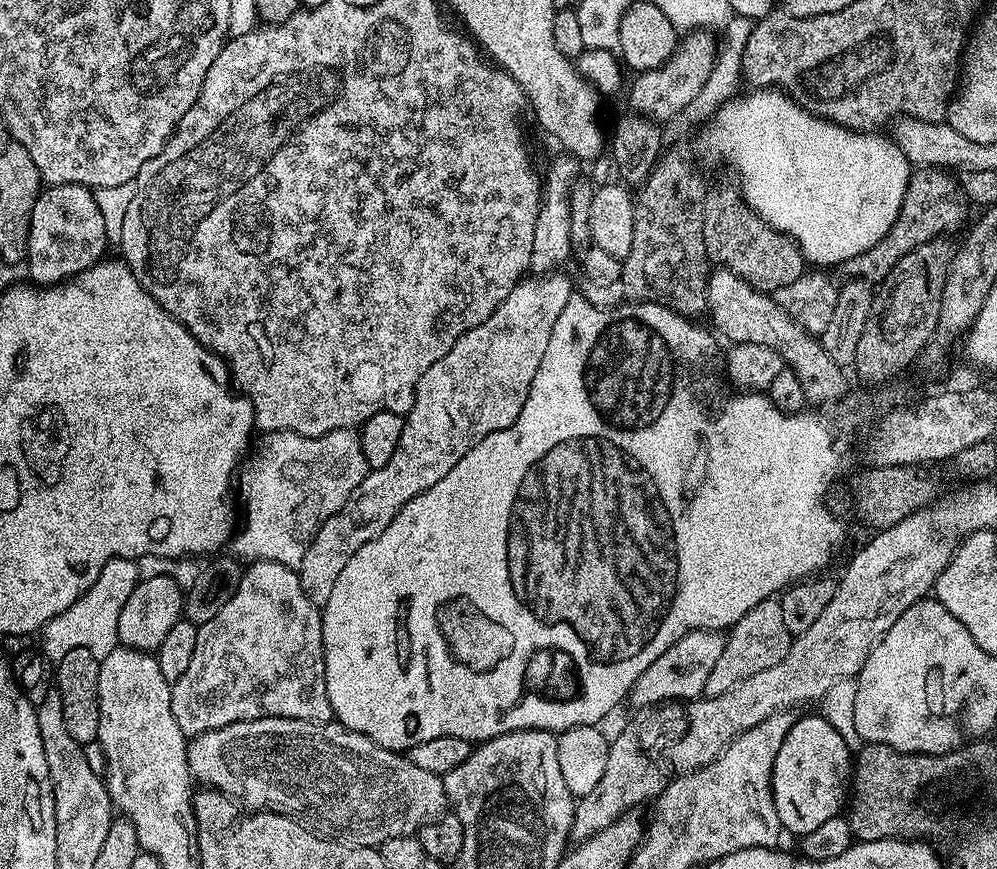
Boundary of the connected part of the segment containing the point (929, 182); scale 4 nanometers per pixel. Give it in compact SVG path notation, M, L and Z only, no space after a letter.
M917 167L908 177L908 189L904 195L902 210L894 226L890 226L886 238L870 246L870 250L847 260L842 265L843 271L848 271L847 275L852 278L869 282L884 281L893 266L918 246L941 239L945 234L952 234L948 232L958 231L960 227L963 229L969 223L968 208L970 209L970 201L964 195L955 175L942 168Z

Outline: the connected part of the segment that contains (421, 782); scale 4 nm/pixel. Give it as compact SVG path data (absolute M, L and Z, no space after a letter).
M277 716L234 722L191 737L188 768L193 781L224 793L249 813L277 812L303 822L327 839L341 840L355 848L376 848L390 838L419 833L423 824L440 819L449 807L441 777L422 770L422 766L414 766L407 755L386 750L339 722L315 724Z

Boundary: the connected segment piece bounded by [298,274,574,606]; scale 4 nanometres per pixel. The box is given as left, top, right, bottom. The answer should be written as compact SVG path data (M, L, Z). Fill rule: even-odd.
M544 274L532 279L536 280L525 278L516 284L506 302L482 326L462 334L447 354L422 374L414 406L403 417L406 435L398 438L394 454L390 454L386 466L371 469L345 504L321 524L302 558L298 571L310 602L323 606L346 562L366 542L378 538L410 498L430 490L434 482L442 482L482 438L506 430L522 414L526 394L530 394L530 382L538 374L554 322L558 322L558 314L566 310L566 302L574 294L564 274ZM407 444L413 460L400 460ZM423 456L428 464L424 464Z

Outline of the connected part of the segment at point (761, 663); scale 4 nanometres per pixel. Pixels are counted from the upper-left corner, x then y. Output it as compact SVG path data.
M779 599L758 602L758 606L754 606L754 610L750 610L737 624L733 624L727 633L718 663L715 664L714 670L710 670L710 678L706 678L704 696L725 694L726 690L742 682L744 678L753 677L754 674L777 665L790 650L793 639L792 632L786 630Z

